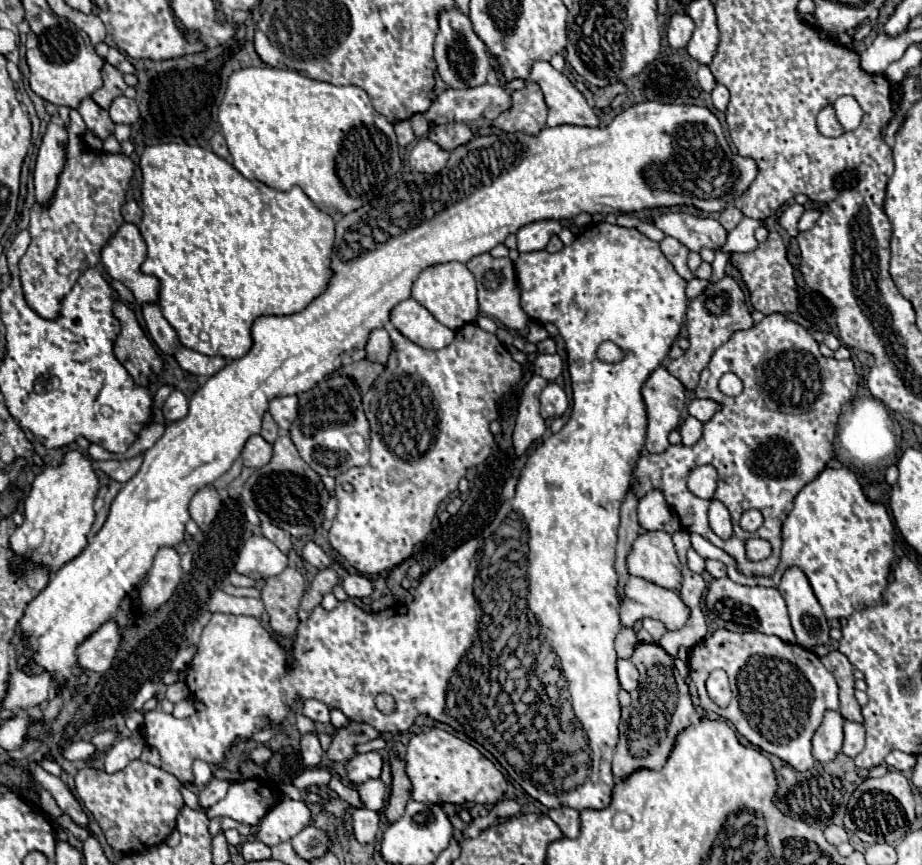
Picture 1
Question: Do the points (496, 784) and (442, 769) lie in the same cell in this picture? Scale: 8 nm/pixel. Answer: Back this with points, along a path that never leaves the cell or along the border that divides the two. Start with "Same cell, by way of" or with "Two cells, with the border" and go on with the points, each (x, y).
Same cell, by way of (465, 781)

